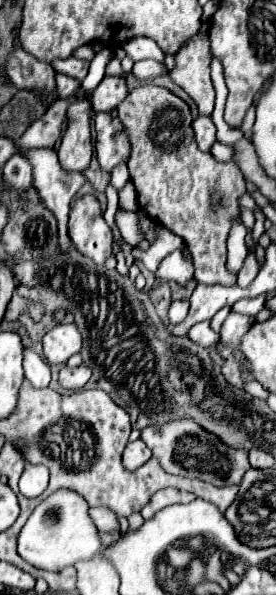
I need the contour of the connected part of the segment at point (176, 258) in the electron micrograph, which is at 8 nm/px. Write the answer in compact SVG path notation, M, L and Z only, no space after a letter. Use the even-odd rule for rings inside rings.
M172 252L170 256L166 256L156 272L156 276L162 282L176 282L178 286L188 286L188 282L194 282L194 264L192 260L188 260L186 256L182 256L182 252Z

